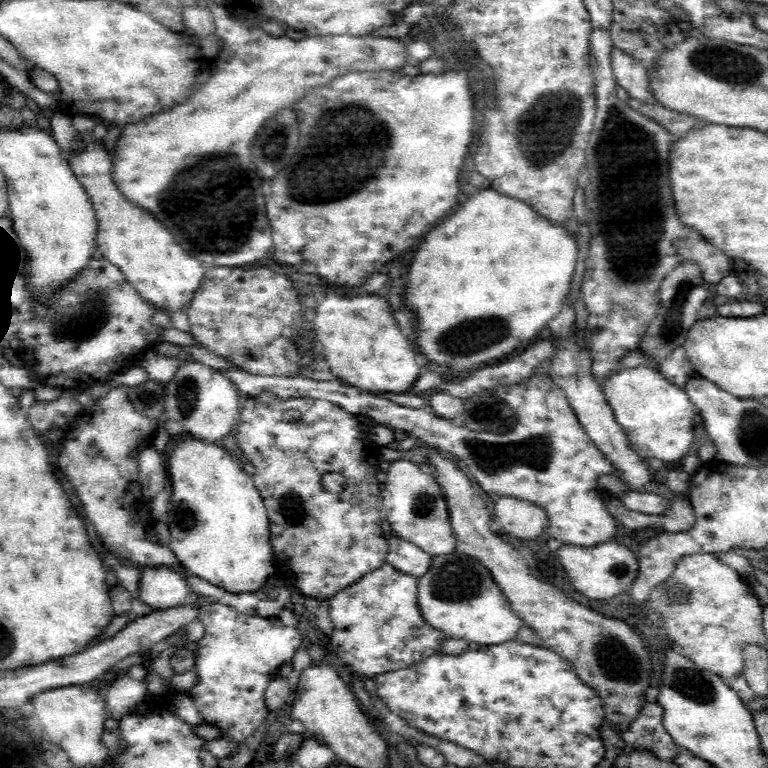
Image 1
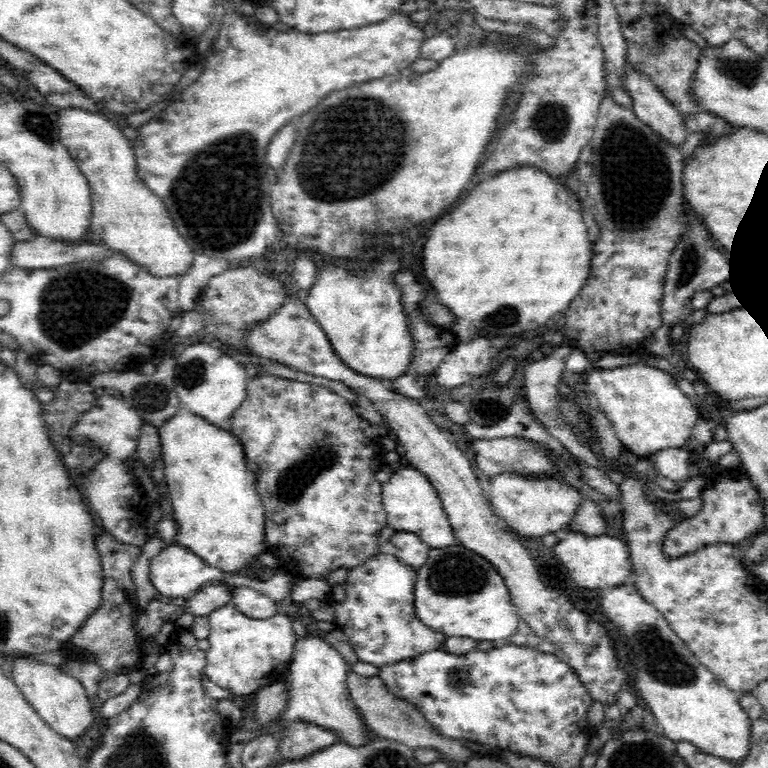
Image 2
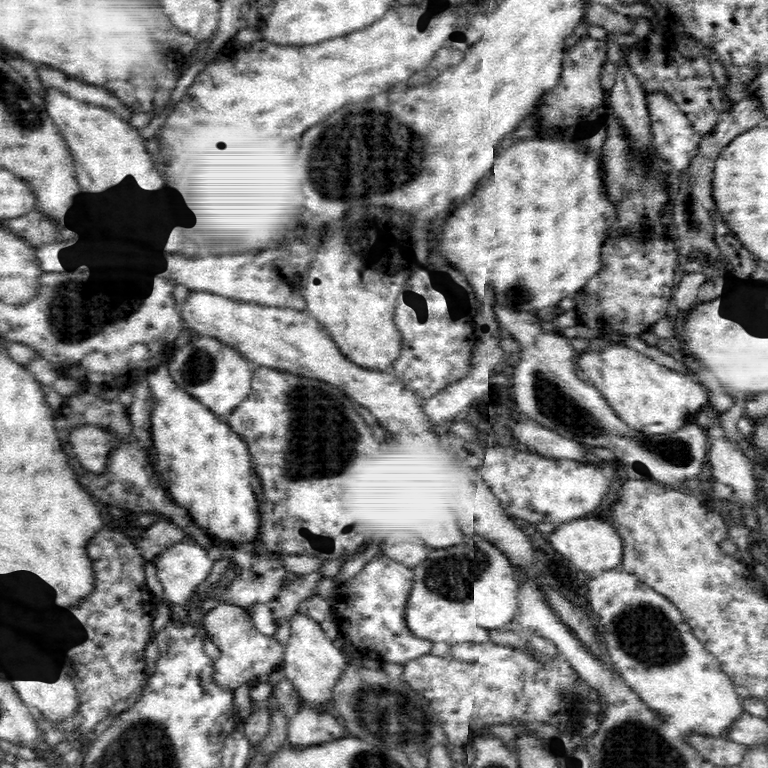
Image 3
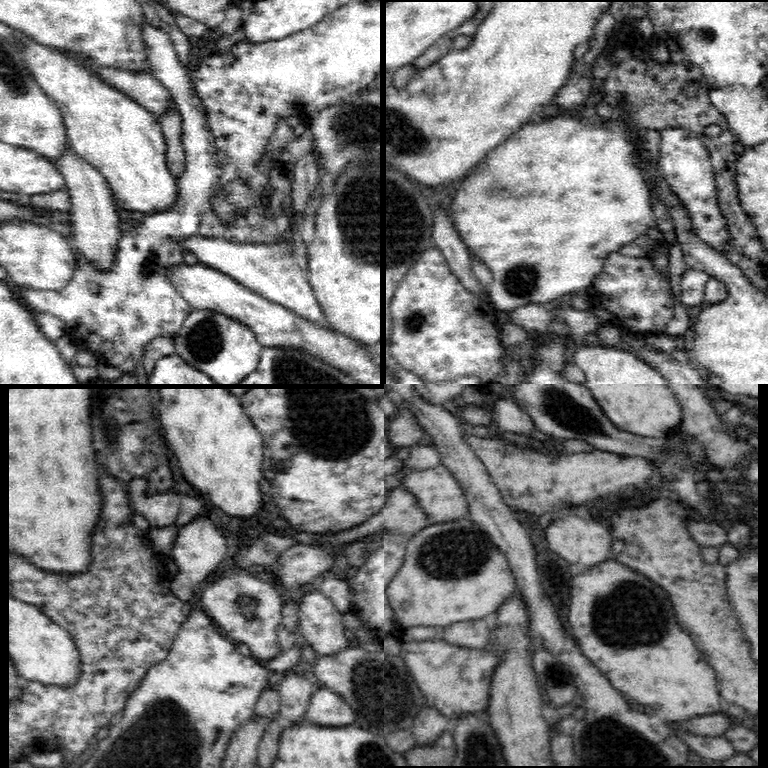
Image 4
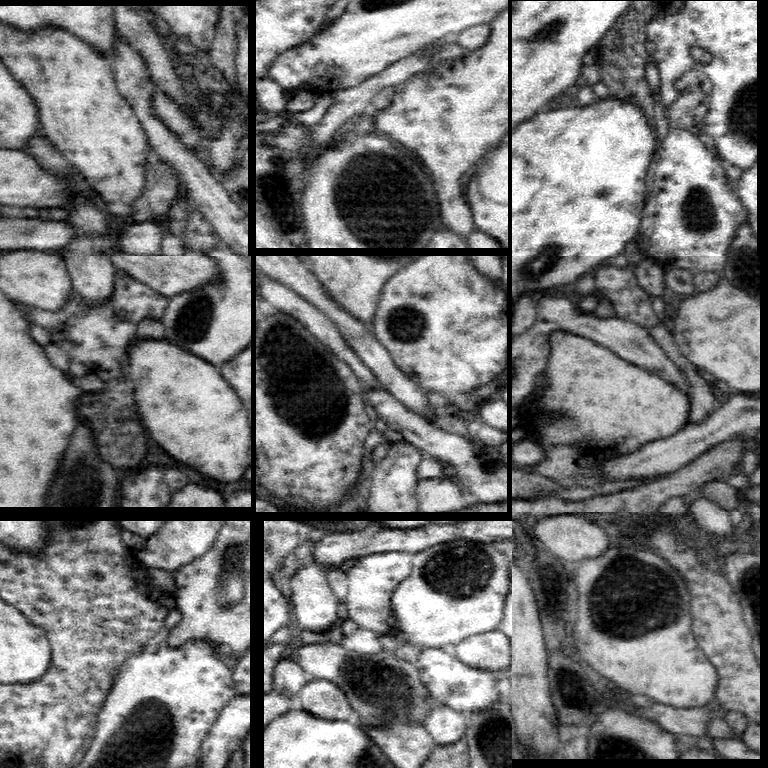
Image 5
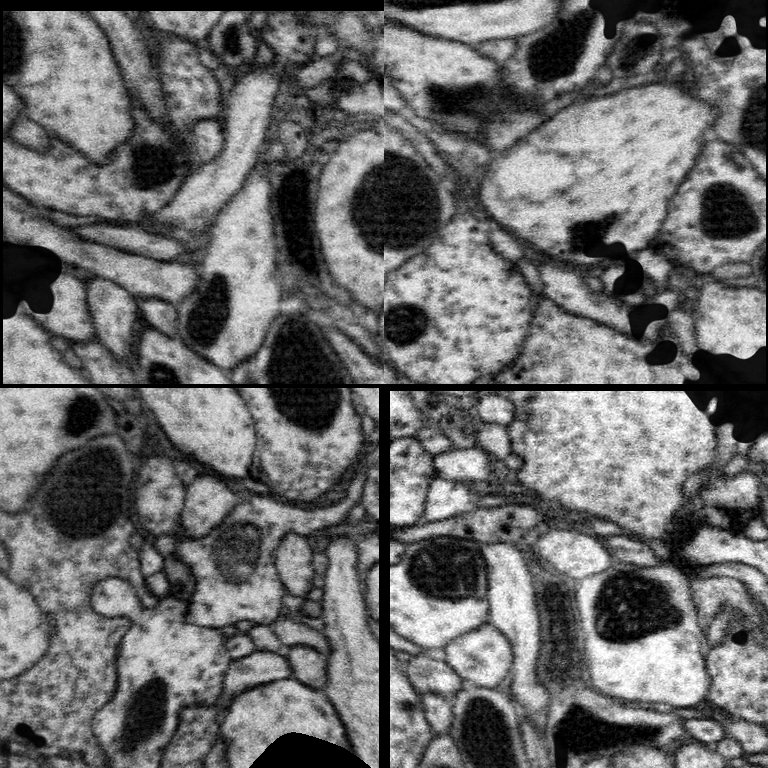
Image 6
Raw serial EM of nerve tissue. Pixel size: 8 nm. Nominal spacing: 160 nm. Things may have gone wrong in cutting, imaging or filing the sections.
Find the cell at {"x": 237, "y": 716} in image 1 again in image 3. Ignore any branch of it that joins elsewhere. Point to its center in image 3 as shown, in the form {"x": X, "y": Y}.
{"x": 246, "y": 653}

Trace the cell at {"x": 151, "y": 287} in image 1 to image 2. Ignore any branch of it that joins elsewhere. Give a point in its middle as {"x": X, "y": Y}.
{"x": 131, "y": 221}

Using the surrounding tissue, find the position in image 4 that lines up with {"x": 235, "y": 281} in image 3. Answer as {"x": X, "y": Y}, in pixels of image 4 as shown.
{"x": 243, "y": 273}

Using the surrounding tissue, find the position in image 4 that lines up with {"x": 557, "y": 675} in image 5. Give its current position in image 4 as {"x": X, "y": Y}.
{"x": 550, "y": 674}

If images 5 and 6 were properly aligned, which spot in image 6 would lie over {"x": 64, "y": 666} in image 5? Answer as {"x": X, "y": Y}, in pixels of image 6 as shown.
{"x": 64, "y": 660}

